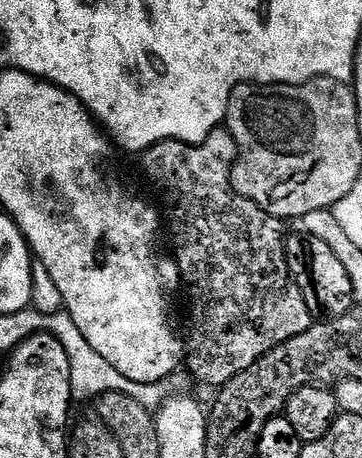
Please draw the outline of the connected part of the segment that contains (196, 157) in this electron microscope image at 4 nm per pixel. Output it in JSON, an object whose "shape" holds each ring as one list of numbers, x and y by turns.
{"shape":[[219,128,213,130,206,137,205,142,201,142,198,146,190,146,186,142,161,142,156,144,152,149,145,151,141,155,142,170,150,177,150,182,156,189,162,193,161,209,164,211,164,222,170,225,170,238,174,241,173,261,178,264,178,273,180,275,181,285,186,285,186,290,190,293,190,342,184,346,184,366,190,369,190,374,198,382,203,382,206,386,214,386,213,388,221,388,225,386,228,380,232,380,232,376,236,376,240,372,244,372,248,368,252,368,252,364,265,353,272,352,277,345,284,344,294,336,299,336,312,324,312,310,306,305,303,298,303,291,286,279,286,270,282,267,282,234,278,231,279,223,270,215,265,214,254,202,247,202,241,197,235,195,230,184,230,171,236,162,236,147,234,137,230,135,229,130]]}

